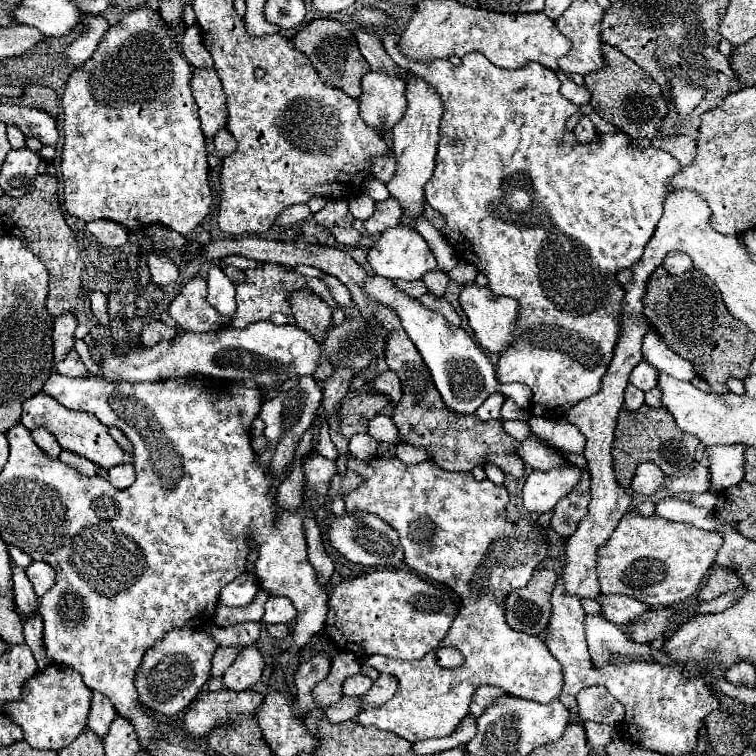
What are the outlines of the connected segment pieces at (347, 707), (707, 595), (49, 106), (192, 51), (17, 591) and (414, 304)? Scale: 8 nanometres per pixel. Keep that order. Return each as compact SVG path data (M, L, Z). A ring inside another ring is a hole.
M343 697L337 703L337 711L335 713L325 711L325 717L329 723L343 723L343 721L355 719L359 715L359 707L361 707L361 703L357 697Z
M717 567L707 575L707 579L699 591L699 601L711 601L727 591L735 591L739 585L741 585L741 581L735 573L723 569L723 567Z
M27 85L27 89L23 89L23 97L19 97L19 101L15 101L15 105L29 105L29 107L37 107L47 111L51 117L57 117L59 113L59 105L57 105L57 93L53 93L53 89L39 89L39 85Z
M187 27L187 29L185 29L183 41L181 41L181 49L183 49L185 59L187 59L193 67L213 69L213 61L211 61L211 55L207 53L207 49L205 49L205 45L203 45L199 27Z
M11 563L11 571L13 571L11 581L13 581L15 605L23 613L23 617L29 617L31 613L37 611L37 595L33 591L33 585L31 585L29 577L25 575L25 569L21 569L15 563Z
M373 275L369 277L365 291L371 293L373 299L391 305L397 311L403 329L407 331L409 339L415 343L425 365L429 367L433 383L441 393L441 399L447 405L447 409L459 415L471 415L491 393L501 393L503 385L495 379L495 367L491 359L475 345L475 341L467 335L465 329L449 325L439 313L423 307L417 299L411 299L407 293L397 289L391 279Z

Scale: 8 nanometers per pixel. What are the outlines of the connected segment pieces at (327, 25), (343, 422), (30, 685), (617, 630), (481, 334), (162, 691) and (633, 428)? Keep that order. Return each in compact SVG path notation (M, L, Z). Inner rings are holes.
M325 17L313 19L295 33L293 43L299 51L303 51L311 59L313 67L319 71L319 77L327 85L343 89L353 99L357 99L361 95L361 79L363 79L363 73L369 71L369 65L367 65L365 57L359 53L357 41L353 37L353 31L349 29L349 25L345 25L337 19L325 19Z
M359 393L343 399L339 409L339 425L343 437L351 439L355 433L367 433L367 423L381 409L389 405L389 399L381 393Z
M51 663L47 669L27 679L19 701L5 703L1 715L15 721L23 729L23 739L35 749L59 751L83 733L87 727L92 691L81 681L79 673L63 663ZM59 683L59 687L57 687Z
M587 615L585 617L585 633L587 645L595 667L605 667L611 661L623 659L641 659L651 655L649 645L633 643L621 627L607 621L601 615Z
M475 283L465 285L461 289L459 295L459 303L463 313L467 315L469 327L473 329L473 337L475 341L487 349L489 353L503 353L505 349L509 349L513 345L513 329L515 329L515 321L519 317L519 303L511 297L495 297L487 287L479 287Z
M187 627L169 631L159 643L155 643L155 647L147 649L137 669L135 687L139 691L141 703L169 717L187 709L211 675L211 657L215 649L215 641L211 641L205 631Z
M641 405L641 409L637 409L637 411L621 409L617 427L615 427L615 441L611 447L617 481L621 487L629 487L637 465L643 461L655 463L665 475L685 471L695 461L697 445L699 445L699 439L683 433L675 425L675 419L671 417L671 413L667 413L665 407L653 409L649 405Z

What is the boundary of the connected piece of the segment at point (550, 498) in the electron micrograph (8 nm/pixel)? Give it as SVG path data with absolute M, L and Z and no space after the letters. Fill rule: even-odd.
M574 465L553 467L549 471L533 471L523 485L523 503L527 511L545 513L555 503L569 495L579 483L581 472Z

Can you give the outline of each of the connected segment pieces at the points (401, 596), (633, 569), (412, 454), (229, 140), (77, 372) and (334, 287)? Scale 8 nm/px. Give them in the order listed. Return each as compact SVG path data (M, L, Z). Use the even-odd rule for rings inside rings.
M375 569L353 579L343 579L341 583L331 587L327 607L329 613L325 621L325 633L337 651L349 651L357 657L383 655L401 661L415 661L437 649L457 615L455 603L449 601L445 593L439 593L435 585L423 581L407 569Z
M635 509L623 515L613 535L597 549L601 593L625 593L649 607L673 607L693 595L721 547L721 535L675 523L659 515L643 517Z
M399 443L397 449L395 449L395 453L397 453L397 457L399 457L403 463L407 463L407 465L423 463L423 461L429 461L429 459L431 459L431 455L429 455L427 449L423 449L423 447L413 447L413 445L409 445L409 443Z
M227 129L217 131L217 135L213 139L213 145L215 145L217 157L227 157L227 155L231 155L237 149L237 141L233 139L233 135Z
M71 349L71 351L67 353L65 361L57 363L55 369L57 369L57 373L61 373L61 375L65 375L65 377L87 377L87 373L89 373L89 371L85 369L79 353L77 353L75 349Z
M323 275L321 279L327 283L331 295L335 297L335 301L337 301L341 307L351 307L351 303L353 303L353 301L351 301L351 293L349 293L349 289L347 289L339 279L335 279L335 277L331 277L331 275Z

